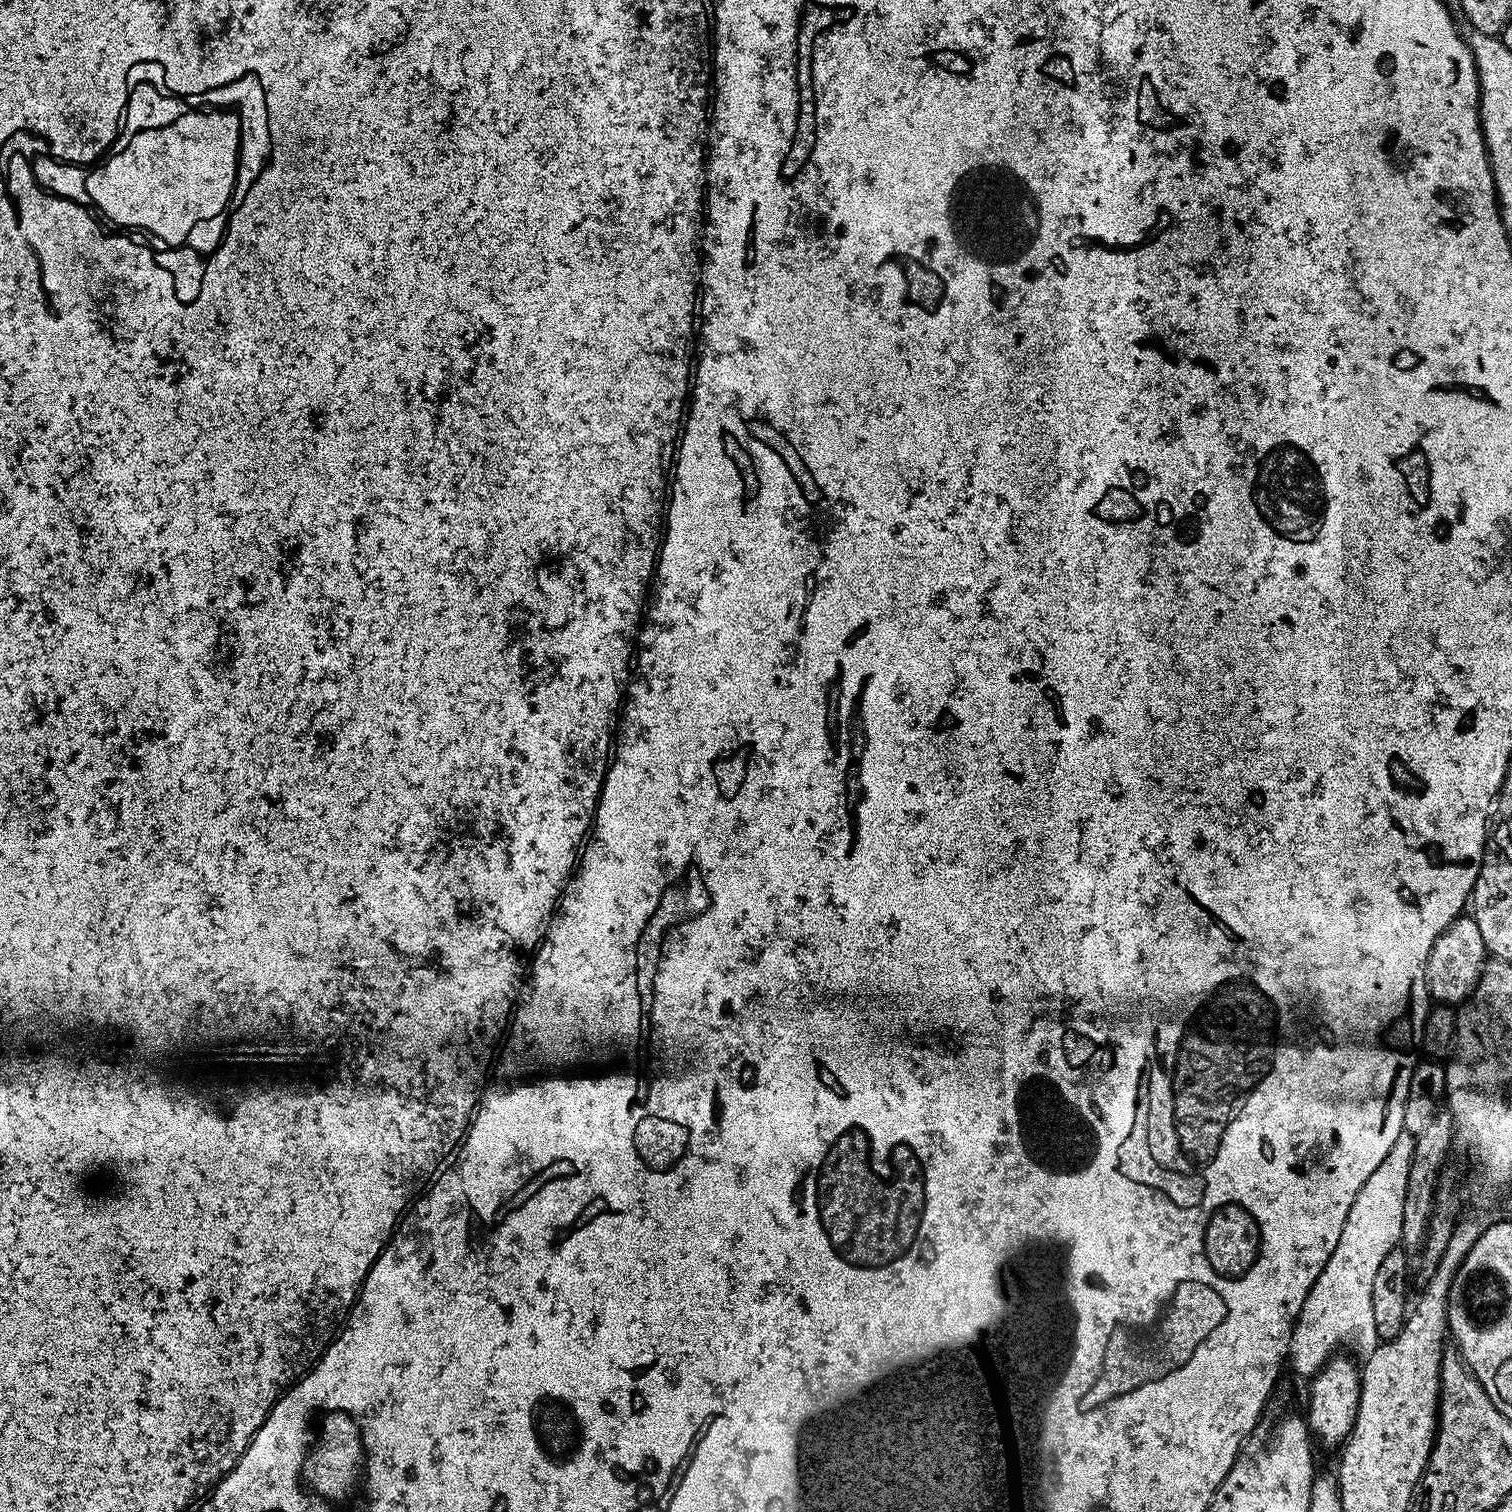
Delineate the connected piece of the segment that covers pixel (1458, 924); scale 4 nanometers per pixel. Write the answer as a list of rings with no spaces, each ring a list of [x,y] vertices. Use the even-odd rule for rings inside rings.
[[[1461,914],[1457,920],[1450,922],[1450,926],[1446,926],[1446,930],[1442,930],[1442,934],[1438,934],[1430,950],[1430,958],[1426,958],[1424,977],[1429,997],[1438,1004],[1463,1004],[1476,991],[1489,956],[1489,950],[1482,938],[1482,930],[1478,930],[1476,919],[1471,914]]]

